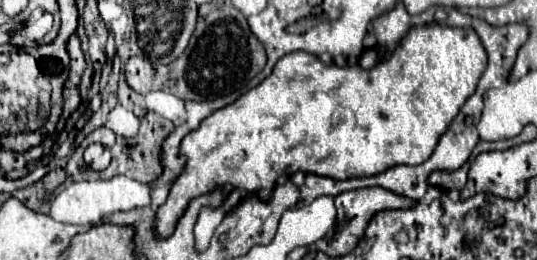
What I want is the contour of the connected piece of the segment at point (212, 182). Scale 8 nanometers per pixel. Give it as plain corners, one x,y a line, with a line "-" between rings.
426,23
426,25
418,25
418,27
412,27
400,41
398,45
394,47
394,51
384,57
376,67
372,67
370,71
368,69
362,69
360,65
346,65
346,67
338,67
336,63
322,63
316,55
310,55
310,53
304,53
304,51
294,51
294,53
288,53
286,57
282,57
272,75
266,77
260,85
256,85
254,89
250,89
248,93
244,93
240,99
236,99
234,103
214,111
210,117
206,117
202,121
202,125
198,129
194,129
192,133
188,133
180,145
180,151
182,155
186,155
186,169
184,173
176,179
176,183
172,185
170,189
170,195
168,195
168,201
158,209
156,213
156,233
160,237
168,237
172,231
174,231
174,225
178,221
178,217
184,213
188,201
192,197
198,197
198,195
204,195
208,191
212,191
216,185
226,185
226,183
232,183
236,189
246,189
248,193
258,193
260,197
268,197
270,191
274,189
278,177
288,177
288,175
294,175
296,171
304,171
304,173
314,173
314,175
324,175
324,177
332,177
332,179
348,179
348,177
364,177
364,175
376,175
376,173
382,173
394,165
420,165
422,161
426,161
438,139
442,137
442,133
448,129
448,125
452,123
452,119
458,115
458,109
464,105
464,101
474,93
476,89
476,83
480,79
480,75
484,73
486,69
486,63
488,63
488,57
486,57
486,49
480,41
480,37
474,33
474,29
470,27
446,27
446,25
440,25
440,23

